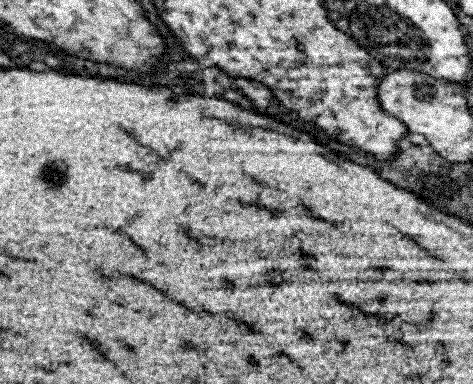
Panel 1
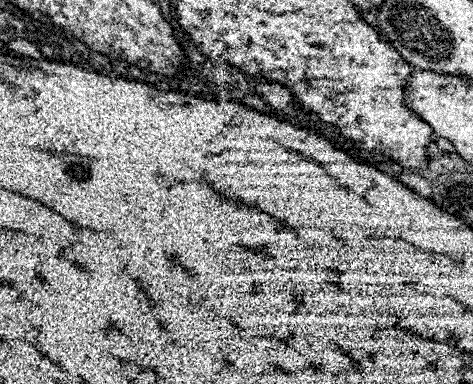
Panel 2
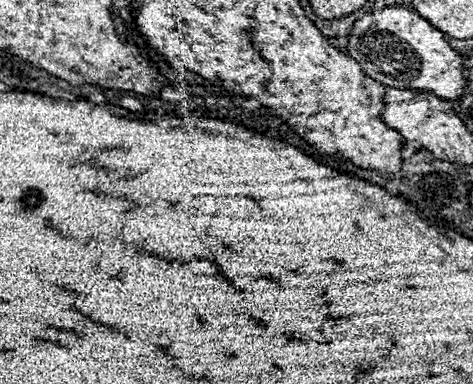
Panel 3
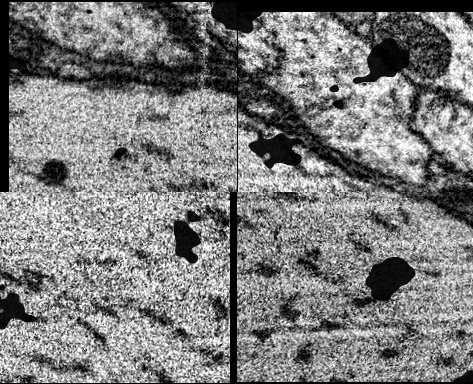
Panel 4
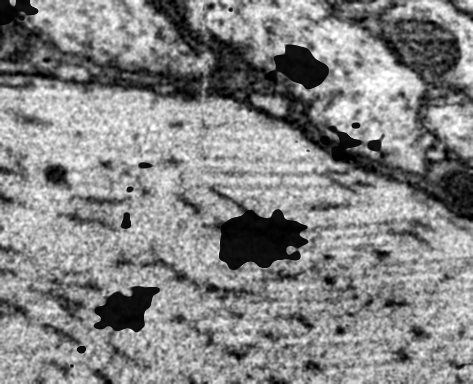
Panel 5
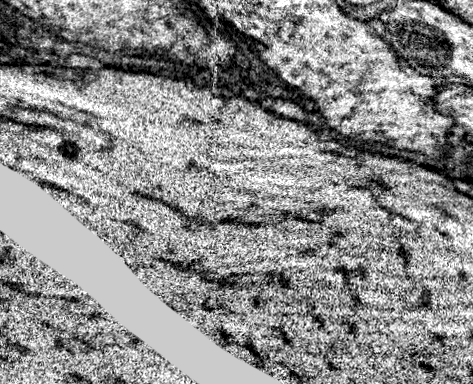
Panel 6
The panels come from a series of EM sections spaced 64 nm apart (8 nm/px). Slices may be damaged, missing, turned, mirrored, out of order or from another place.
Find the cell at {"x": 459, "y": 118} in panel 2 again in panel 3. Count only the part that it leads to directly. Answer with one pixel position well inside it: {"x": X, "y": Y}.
{"x": 420, "y": 117}

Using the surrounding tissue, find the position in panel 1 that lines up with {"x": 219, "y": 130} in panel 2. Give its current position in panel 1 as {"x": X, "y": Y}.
{"x": 204, "y": 124}

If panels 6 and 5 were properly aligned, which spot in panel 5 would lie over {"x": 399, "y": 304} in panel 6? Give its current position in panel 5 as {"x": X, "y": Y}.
{"x": 390, "y": 310}

